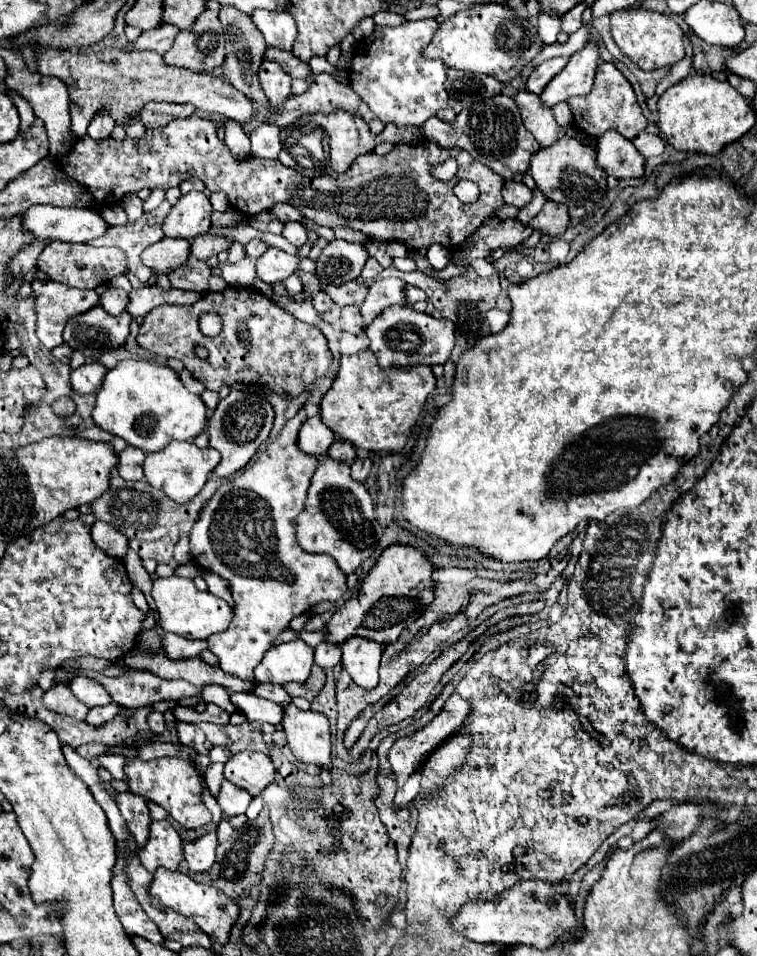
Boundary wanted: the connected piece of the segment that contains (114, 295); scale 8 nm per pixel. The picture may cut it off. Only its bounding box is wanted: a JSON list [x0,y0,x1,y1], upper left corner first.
[101,288,127,316]

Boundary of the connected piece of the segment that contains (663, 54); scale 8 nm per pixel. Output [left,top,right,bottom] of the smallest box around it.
[611,10,685,70]

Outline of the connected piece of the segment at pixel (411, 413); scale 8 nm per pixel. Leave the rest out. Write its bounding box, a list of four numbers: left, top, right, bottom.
[321,350,435,452]

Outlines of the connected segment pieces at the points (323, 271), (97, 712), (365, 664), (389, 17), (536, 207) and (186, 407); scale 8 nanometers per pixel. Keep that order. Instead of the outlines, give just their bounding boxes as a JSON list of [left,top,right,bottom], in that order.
[[315,240,369,286],[85,702,121,726],[341,638,381,690],[375,12,407,26],[517,188,547,224],[93,360,207,452]]

